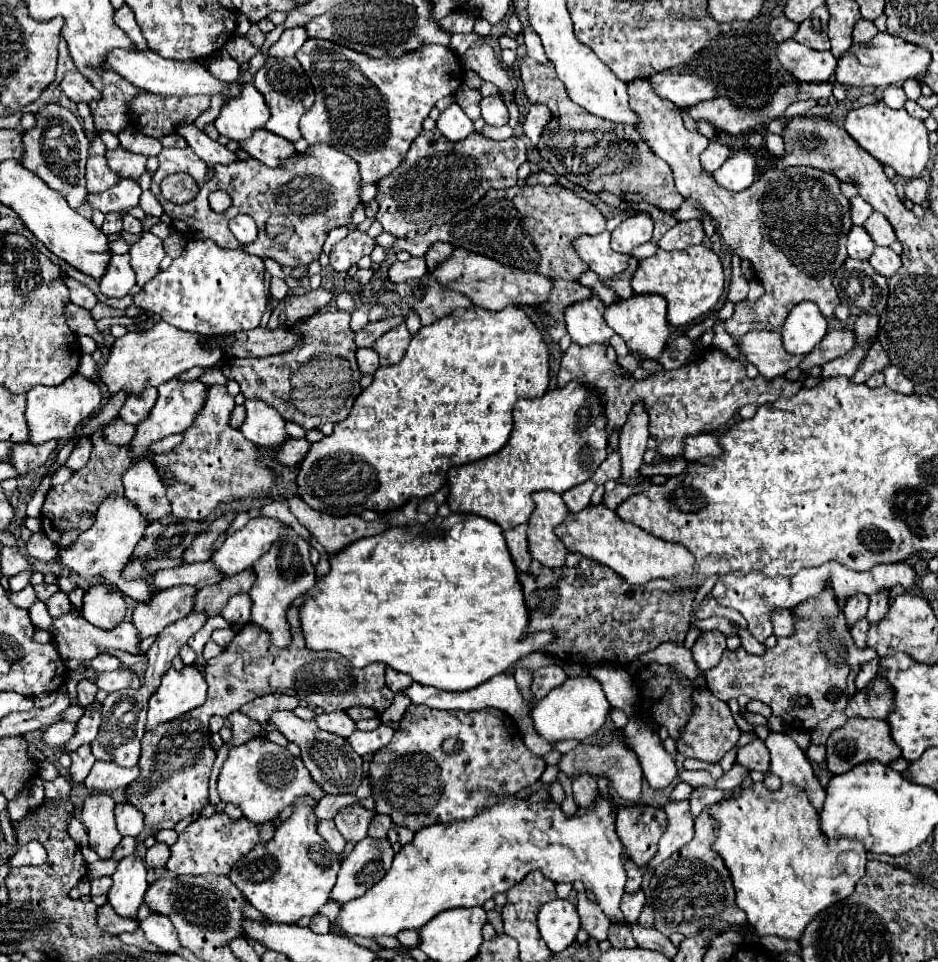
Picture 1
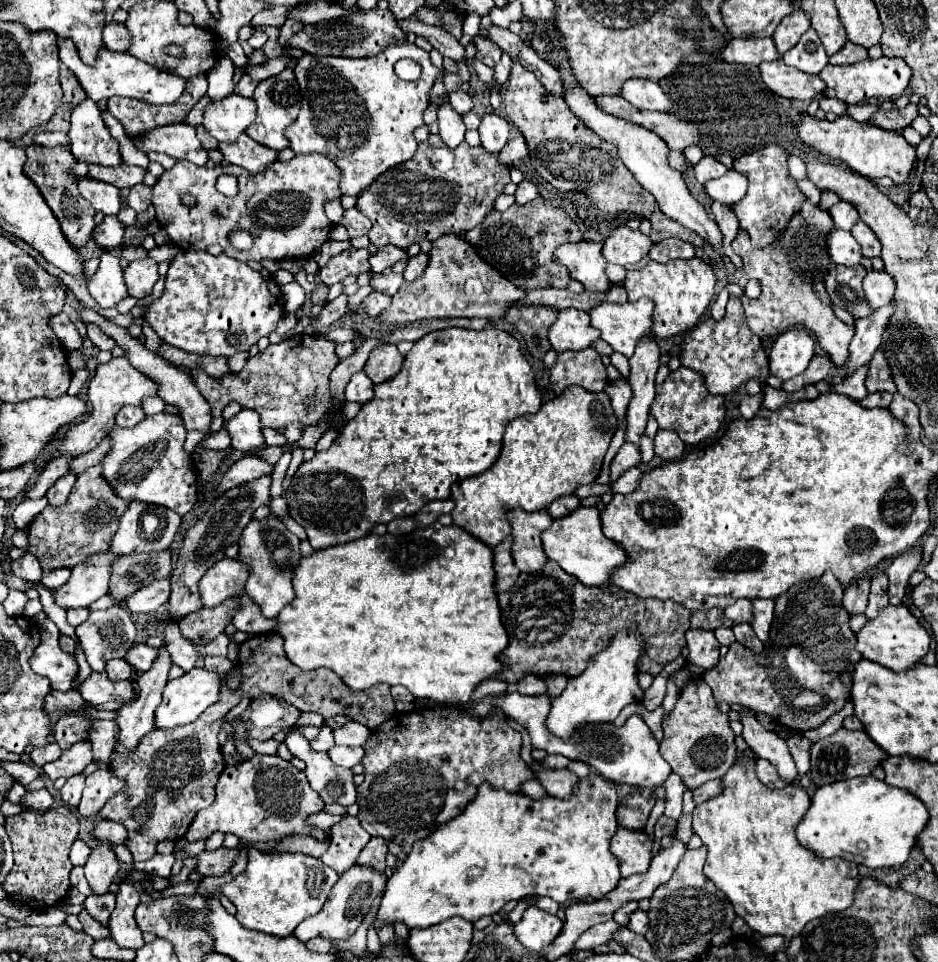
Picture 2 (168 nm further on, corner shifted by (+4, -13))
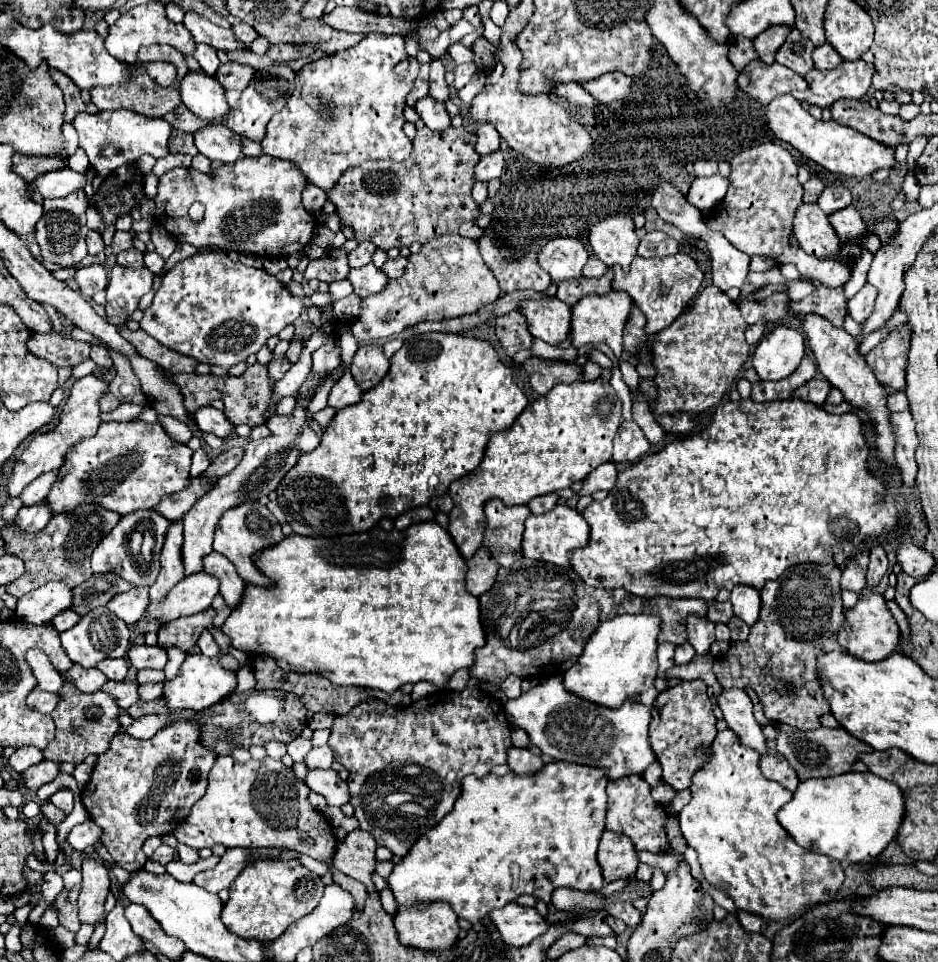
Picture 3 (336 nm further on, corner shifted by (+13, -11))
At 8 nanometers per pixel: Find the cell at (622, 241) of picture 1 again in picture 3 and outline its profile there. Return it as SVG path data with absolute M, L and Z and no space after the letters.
M612 216L590 228L588 242L594 254L606 264L620 264L622 268L630 266L640 244L634 234L634 222L630 216Z

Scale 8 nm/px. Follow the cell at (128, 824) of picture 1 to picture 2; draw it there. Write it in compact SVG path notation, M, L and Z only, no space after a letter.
M101 820L101 822L93 828L91 836L93 836L95 840L99 840L99 842L105 840L105 842L113 842L113 844L123 844L123 842L127 840L127 830L125 830L123 824L119 824L119 822Z

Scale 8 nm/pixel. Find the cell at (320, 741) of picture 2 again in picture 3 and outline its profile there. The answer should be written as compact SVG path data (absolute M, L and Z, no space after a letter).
M296 738L294 742L288 744L288 754L292 756L294 762L304 762L306 754L312 750L312 740L306 740L306 738Z

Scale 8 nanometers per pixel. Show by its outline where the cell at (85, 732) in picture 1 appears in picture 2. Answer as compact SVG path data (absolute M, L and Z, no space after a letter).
M75 744L75 748L63 752L59 760L45 764L43 772L49 780L69 778L81 774L89 764L91 764L91 744Z

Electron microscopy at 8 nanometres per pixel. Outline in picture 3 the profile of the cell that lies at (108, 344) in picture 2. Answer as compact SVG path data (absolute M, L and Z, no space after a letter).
M92 344L92 354L90 354L90 358L92 358L98 366L112 368L112 358L110 358L106 346L102 346L102 344Z

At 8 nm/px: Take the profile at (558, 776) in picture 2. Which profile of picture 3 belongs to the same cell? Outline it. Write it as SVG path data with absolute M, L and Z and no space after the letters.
M510 748L508 750L508 766L512 768L514 774L526 776L526 774L536 774L544 768L544 762L540 756L532 754L530 750L524 748Z

